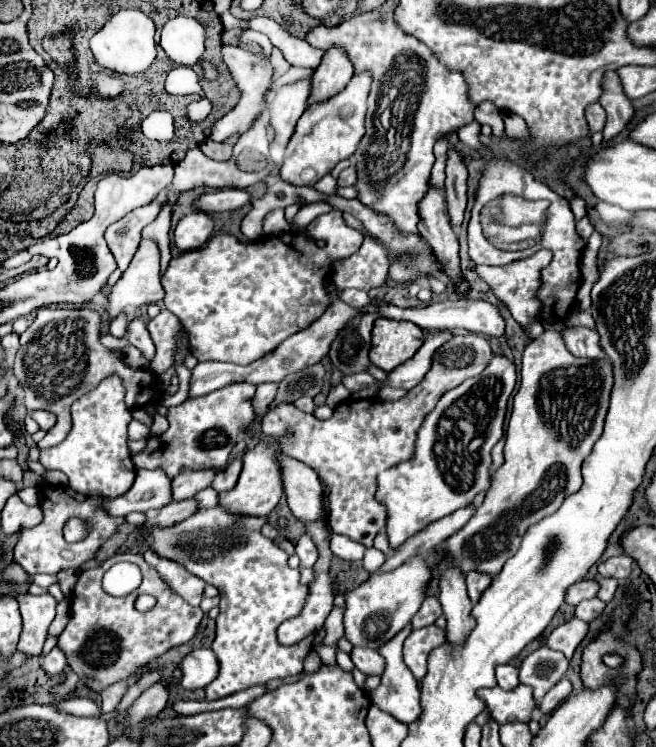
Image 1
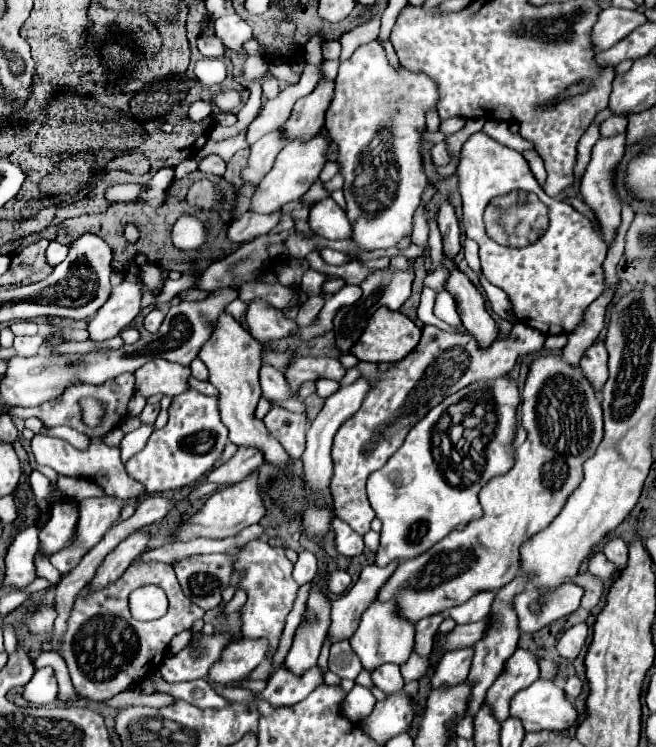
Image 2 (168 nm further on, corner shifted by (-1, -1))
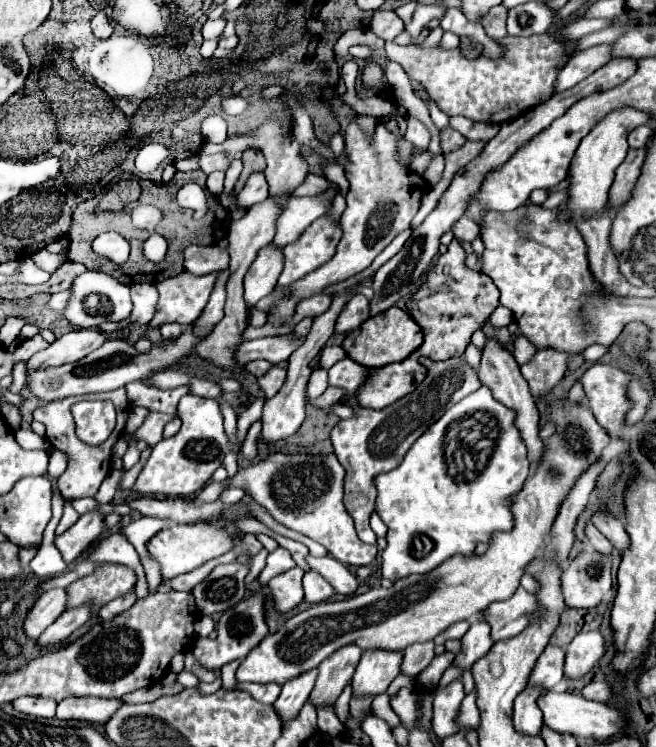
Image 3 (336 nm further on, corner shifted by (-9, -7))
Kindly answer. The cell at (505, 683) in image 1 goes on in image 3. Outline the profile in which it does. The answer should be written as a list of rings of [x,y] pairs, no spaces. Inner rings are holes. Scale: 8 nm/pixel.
[[[554,644],[546,646],[530,676],[530,684],[540,684],[542,688],[552,690],[552,686],[564,678],[564,656],[564,648]]]

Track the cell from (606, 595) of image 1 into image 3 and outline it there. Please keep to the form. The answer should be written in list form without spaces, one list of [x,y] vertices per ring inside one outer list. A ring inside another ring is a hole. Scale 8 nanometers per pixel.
[[[588,520],[586,522],[586,538],[588,538],[588,542],[590,542],[590,546],[594,548],[594,550],[598,550],[598,552],[602,552],[602,554],[610,554],[612,552],[612,544],[610,544],[610,540],[606,540],[606,536],[602,536],[600,532],[598,532],[598,528]]]

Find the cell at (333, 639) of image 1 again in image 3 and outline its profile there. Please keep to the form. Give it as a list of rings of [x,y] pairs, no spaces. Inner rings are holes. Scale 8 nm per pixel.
[[[348,686],[344,692],[342,692],[342,696],[336,700],[336,714],[338,714],[338,718],[342,720],[342,724],[346,724],[346,720],[348,720],[348,702],[350,702],[350,696],[352,696],[352,688]]]

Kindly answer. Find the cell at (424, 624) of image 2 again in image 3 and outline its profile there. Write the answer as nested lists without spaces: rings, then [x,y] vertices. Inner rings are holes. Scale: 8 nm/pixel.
[[[416,642],[410,644],[404,650],[404,658],[402,658],[402,668],[400,674],[404,676],[418,676],[434,658],[434,642]]]

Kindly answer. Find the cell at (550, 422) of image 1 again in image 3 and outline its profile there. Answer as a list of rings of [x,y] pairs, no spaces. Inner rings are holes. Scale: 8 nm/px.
[[[560,404],[552,414],[556,432],[550,438],[542,462],[532,470],[524,488],[512,498],[514,530],[498,532],[492,536],[490,548],[484,556],[454,556],[434,568],[430,574],[408,576],[394,582],[392,588],[374,588],[366,594],[314,604],[304,612],[294,614],[284,626],[268,634],[240,664],[236,672],[238,682],[276,682],[286,684],[314,670],[322,660],[334,654],[346,644],[358,644],[368,650],[398,650],[414,642],[434,640],[450,624],[460,620],[474,620],[478,612],[486,610],[492,602],[508,600],[520,586],[526,564],[542,550],[550,538],[558,506],[574,480],[600,458],[602,448],[610,442],[610,436],[594,420],[592,410],[586,404]]]

